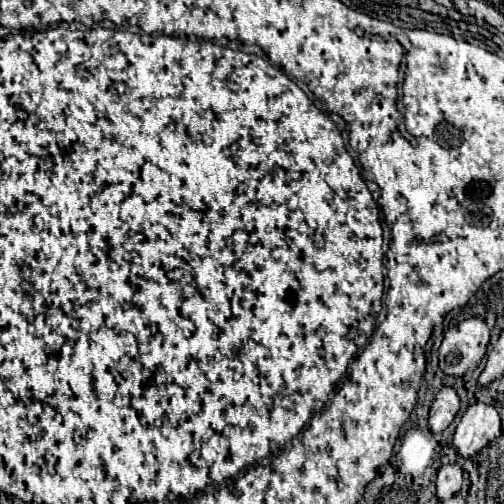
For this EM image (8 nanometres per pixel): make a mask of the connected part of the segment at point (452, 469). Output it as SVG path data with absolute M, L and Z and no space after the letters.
M450 462L446 466L442 466L438 470L438 480L436 480L436 488L438 488L438 498L446 500L450 496L454 496L456 492L460 492L462 488L462 466L458 466L456 462Z

